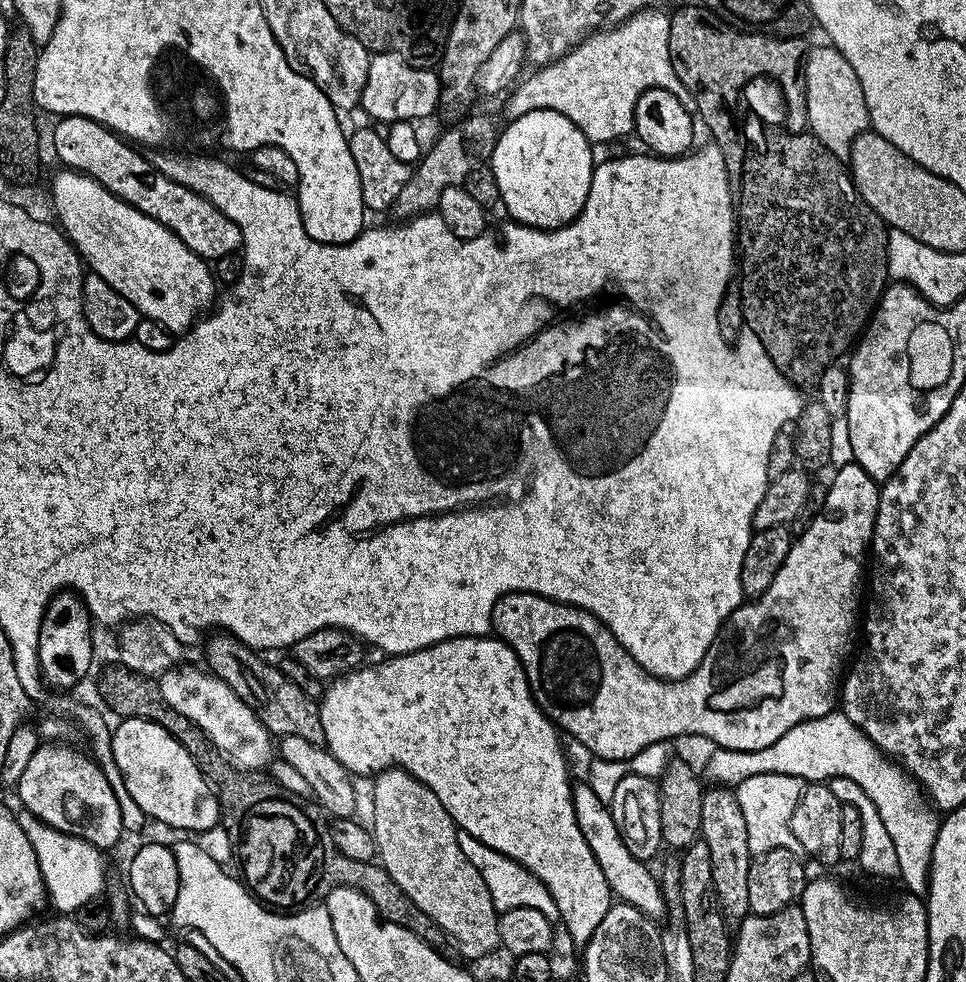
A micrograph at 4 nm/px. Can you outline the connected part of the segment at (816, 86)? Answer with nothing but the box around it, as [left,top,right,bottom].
[802,47,869,157]

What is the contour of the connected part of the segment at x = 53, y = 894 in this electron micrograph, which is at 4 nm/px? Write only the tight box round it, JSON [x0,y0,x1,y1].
[24,816,104,914]

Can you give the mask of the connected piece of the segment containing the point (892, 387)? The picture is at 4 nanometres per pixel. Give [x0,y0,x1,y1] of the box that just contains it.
[846,283,928,480]

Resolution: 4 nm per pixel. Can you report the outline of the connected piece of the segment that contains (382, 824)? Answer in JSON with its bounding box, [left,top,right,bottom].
[371,768,500,960]

